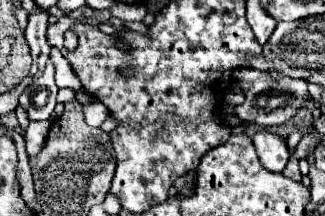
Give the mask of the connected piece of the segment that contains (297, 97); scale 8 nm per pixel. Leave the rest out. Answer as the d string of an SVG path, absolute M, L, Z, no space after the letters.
M255 68L235 70L235 80L243 88L243 94L245 94L245 102L235 108L237 116L243 122L255 122L263 128L277 126L277 124L291 120L299 112L299 108L305 104L305 100L309 98L309 92L307 92L309 82L307 80L293 80L293 78L285 78L285 76L269 76L267 72L259 72Z

